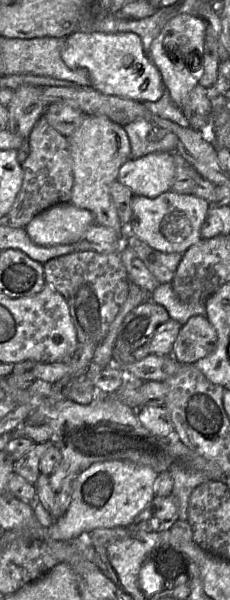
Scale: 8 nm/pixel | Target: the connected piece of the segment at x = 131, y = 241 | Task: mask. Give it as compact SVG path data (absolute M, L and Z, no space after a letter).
M130 233L125 239L125 246L146 265L160 284L171 284L183 253L165 253L155 250Z

